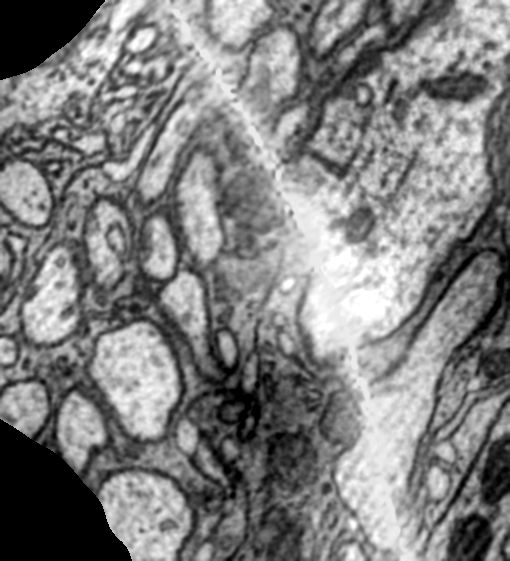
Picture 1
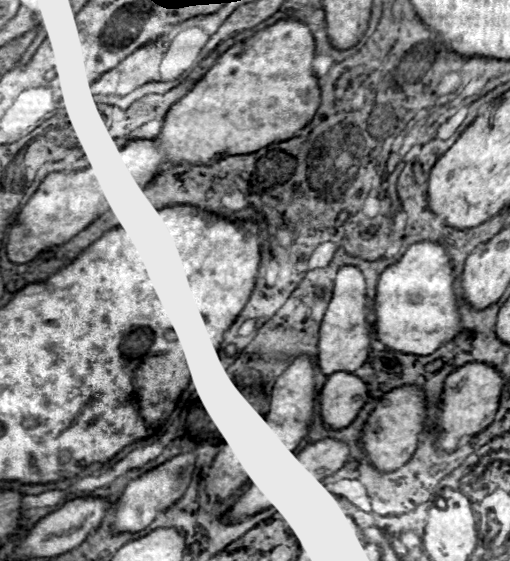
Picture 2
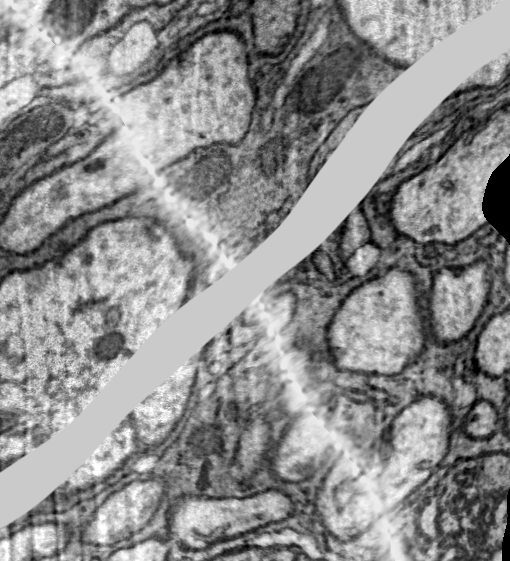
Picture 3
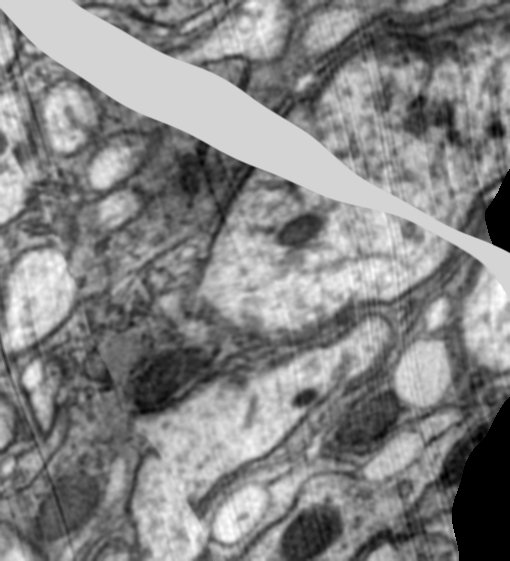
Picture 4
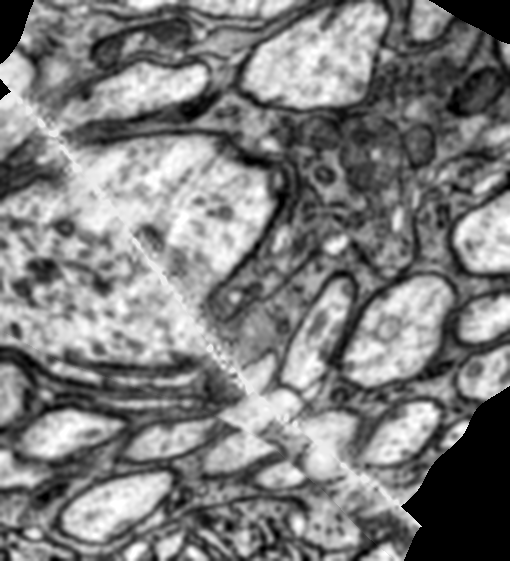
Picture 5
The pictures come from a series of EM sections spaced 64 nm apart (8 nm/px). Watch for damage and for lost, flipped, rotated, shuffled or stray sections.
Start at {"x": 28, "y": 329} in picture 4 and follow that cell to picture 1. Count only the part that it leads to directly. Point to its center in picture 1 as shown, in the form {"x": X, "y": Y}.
{"x": 134, "y": 371}

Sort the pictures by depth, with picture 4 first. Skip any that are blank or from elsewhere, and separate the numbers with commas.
4, 3, 1, 2, 5

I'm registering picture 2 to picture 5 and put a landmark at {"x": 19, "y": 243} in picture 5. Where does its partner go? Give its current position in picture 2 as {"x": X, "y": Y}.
{"x": 16, "y": 380}

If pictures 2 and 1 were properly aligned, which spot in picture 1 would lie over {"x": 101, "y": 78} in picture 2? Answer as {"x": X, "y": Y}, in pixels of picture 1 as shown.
{"x": 504, "y": 413}

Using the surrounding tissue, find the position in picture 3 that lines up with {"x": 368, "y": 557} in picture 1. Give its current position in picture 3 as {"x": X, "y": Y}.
{"x": 255, "y": 27}

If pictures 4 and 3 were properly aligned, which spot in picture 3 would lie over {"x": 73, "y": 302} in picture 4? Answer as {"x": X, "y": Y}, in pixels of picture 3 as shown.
{"x": 330, "y": 323}

